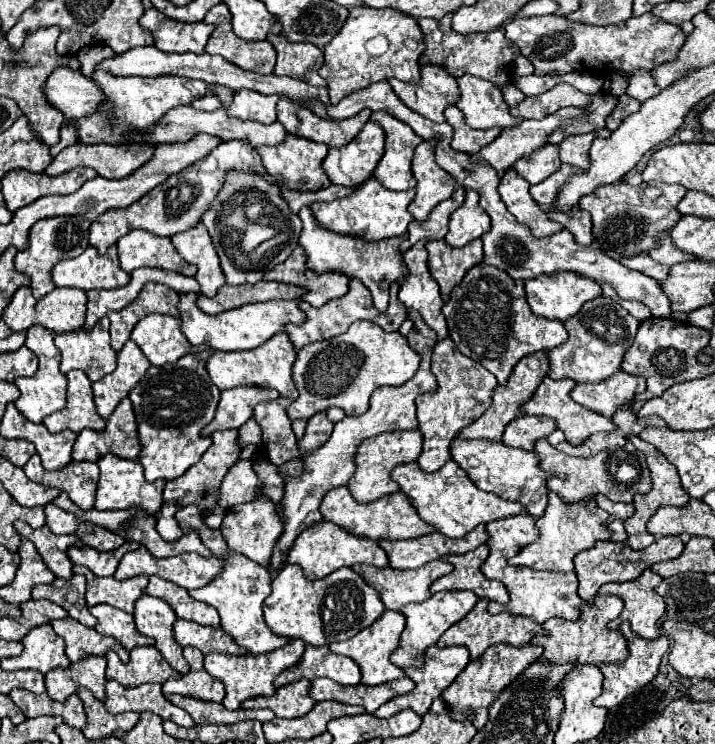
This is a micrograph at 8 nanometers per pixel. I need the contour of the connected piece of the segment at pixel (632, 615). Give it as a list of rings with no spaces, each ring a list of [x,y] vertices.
[[[645,569],[637,579],[627,583],[607,583],[599,593],[619,595],[625,603],[621,615],[611,623],[611,629],[617,629],[619,623],[627,621],[631,629],[645,639],[659,637],[657,621],[665,613],[665,601],[655,593],[655,587],[661,583],[661,577],[651,569]]]

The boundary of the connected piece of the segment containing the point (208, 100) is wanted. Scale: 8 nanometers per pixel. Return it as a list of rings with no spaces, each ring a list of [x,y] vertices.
[[[209,89],[201,99],[193,101],[191,107],[201,109],[201,111],[215,111],[215,109],[219,109],[221,105],[219,105],[219,97],[215,97],[215,93],[211,93],[211,89]]]

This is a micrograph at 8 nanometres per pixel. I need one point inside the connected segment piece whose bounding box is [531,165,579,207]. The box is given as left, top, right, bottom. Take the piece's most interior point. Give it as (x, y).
(546, 191)

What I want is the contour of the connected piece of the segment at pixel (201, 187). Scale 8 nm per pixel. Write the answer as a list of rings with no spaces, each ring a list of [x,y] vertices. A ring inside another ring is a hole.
[[[223,141],[219,147],[215,147],[199,163],[193,163],[191,167],[171,175],[163,185],[157,185],[153,191],[145,193],[133,205],[129,205],[125,209],[109,209],[103,215],[99,215],[91,223],[89,243],[95,245],[99,249],[99,253],[103,255],[111,245],[115,245],[119,241],[119,237],[123,237],[125,233],[129,233],[133,229],[143,229],[143,231],[151,231],[155,235],[171,237],[175,233],[181,233],[181,231],[187,231],[187,229],[199,225],[203,213],[211,209],[211,201],[215,201],[215,197],[219,195],[219,189],[225,185],[225,177],[227,177],[229,171],[255,173],[255,175],[261,175],[263,179],[267,179],[271,185],[277,185],[281,189],[281,197],[289,203],[293,213],[299,213],[299,209],[303,205],[311,205],[311,203],[317,203],[317,201],[335,201],[335,199],[341,199],[341,197],[347,197],[353,191],[353,189],[339,187],[339,185],[329,185],[325,189],[297,193],[293,189],[287,189],[287,185],[283,185],[279,181],[279,177],[269,177],[269,173],[263,169],[259,153],[247,141],[241,141],[241,145],[239,145],[239,141]]]

